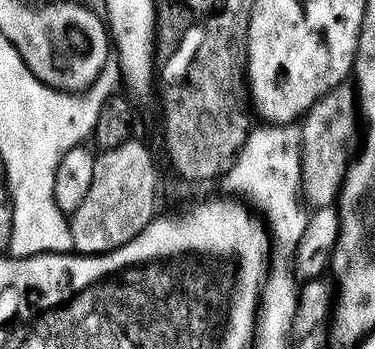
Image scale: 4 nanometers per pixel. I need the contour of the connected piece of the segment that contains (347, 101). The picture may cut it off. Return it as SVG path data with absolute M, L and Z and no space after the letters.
M347 84L341 85L316 102L301 126L302 195L304 201L315 210L327 208L338 201L351 163L349 145L354 142L357 134L359 105L354 89L349 87Z

